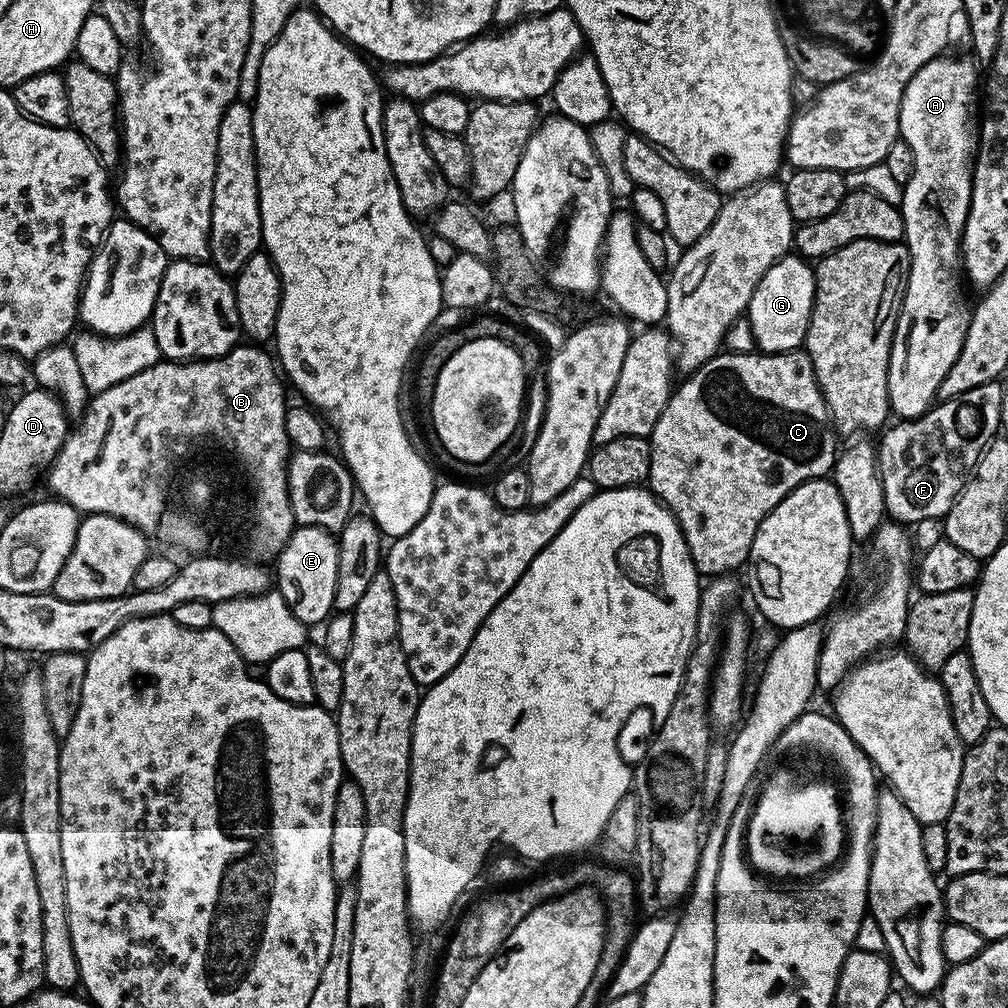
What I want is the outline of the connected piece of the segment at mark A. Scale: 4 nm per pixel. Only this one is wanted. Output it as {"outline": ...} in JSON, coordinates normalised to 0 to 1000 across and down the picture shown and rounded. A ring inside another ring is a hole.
{"outline":[[[934,54],[928,56],[921,64],[910,73],[905,82],[901,84],[901,90],[897,93],[897,104],[893,110],[893,138],[899,140],[903,149],[907,149],[907,173],[903,181],[896,184],[897,197],[893,199],[891,205],[897,214],[897,238],[903,255],[903,265],[901,267],[901,280],[897,284],[897,297],[893,303],[893,313],[889,316],[889,330],[885,336],[885,350],[881,356],[881,399],[886,410],[890,409],[890,414],[907,417],[910,413],[917,412],[922,405],[926,404],[930,396],[935,379],[938,371],[942,371],[942,363],[950,355],[950,351],[956,342],[956,336],[960,331],[960,320],[964,318],[962,302],[956,299],[956,294],[952,291],[952,274],[954,278],[954,239],[956,237],[956,225],[958,216],[962,208],[964,199],[964,168],[966,166],[966,156],[970,146],[970,135],[966,130],[964,119],[964,98],[969,98],[970,83],[968,87],[968,67],[969,64],[963,59],[955,60],[952,56],[940,56]]]}

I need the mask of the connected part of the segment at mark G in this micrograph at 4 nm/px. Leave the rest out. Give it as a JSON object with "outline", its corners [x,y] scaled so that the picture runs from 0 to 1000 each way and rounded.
{"outline":[[[783,252],[768,260],[768,264],[756,272],[756,280],[752,280],[742,301],[740,318],[746,324],[749,344],[758,351],[789,350],[789,345],[797,342],[802,330],[809,299],[810,271],[799,255]]]}

